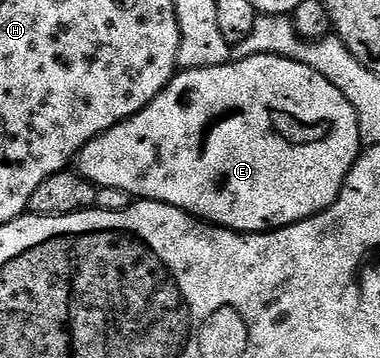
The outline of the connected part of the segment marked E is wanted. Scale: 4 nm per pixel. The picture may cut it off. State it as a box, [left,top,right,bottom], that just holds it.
[76,54,364,234]

